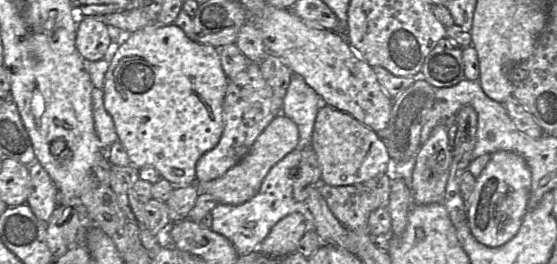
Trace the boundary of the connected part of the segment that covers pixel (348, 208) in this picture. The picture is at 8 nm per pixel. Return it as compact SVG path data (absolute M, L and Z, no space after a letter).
M391 173L347 186L320 183L318 188L334 216L353 232L369 232L368 218L379 207L388 207Z

